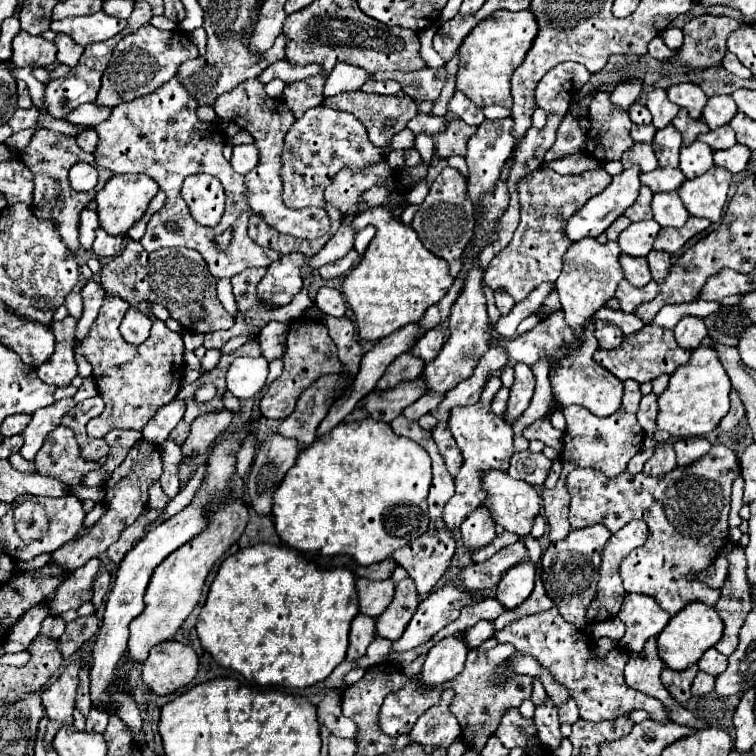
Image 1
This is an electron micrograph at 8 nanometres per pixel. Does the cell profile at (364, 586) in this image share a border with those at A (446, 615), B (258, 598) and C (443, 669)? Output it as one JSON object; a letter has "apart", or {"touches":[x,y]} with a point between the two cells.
{"A":"apart","B":{"touches":[357,594]},"C":"apart"}

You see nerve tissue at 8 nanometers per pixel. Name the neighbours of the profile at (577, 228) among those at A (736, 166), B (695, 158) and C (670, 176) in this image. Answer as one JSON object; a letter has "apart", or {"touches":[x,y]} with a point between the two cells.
{"A":"apart","B":"apart","C":{"touches":[639,179]}}

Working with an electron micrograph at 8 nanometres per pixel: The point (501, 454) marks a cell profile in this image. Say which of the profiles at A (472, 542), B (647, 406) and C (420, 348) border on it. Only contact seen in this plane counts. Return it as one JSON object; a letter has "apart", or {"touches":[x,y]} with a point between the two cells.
{"A":{"touches":[466,515]},"B":"apart","C":"apart"}

